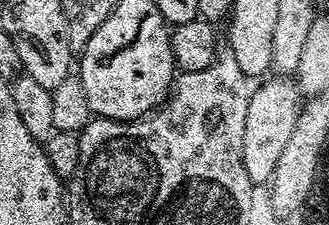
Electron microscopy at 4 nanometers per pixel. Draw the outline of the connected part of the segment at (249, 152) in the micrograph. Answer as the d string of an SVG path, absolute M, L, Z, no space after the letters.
M273 75L262 80L261 85L252 90L247 103L247 123L243 127L243 167L247 167L247 175L253 180L254 186L261 187L261 184L272 182L275 163L279 163L279 155L295 128L296 120L299 119L303 106L303 93L296 80L285 75Z

